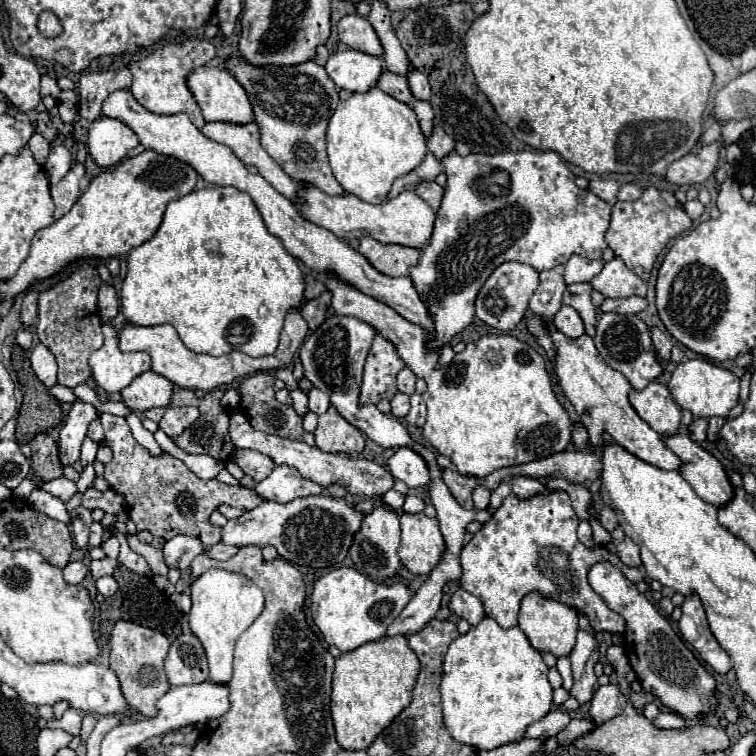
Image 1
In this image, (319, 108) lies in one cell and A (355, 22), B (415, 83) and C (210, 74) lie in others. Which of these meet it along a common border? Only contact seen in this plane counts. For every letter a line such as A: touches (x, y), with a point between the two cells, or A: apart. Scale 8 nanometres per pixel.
A: apart
B: apart
C: touches (245, 91)

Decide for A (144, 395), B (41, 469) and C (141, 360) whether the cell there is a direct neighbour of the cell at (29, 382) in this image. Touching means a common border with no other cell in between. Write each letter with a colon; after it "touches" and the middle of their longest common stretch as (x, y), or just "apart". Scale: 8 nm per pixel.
A: apart
B: touches (37, 434)
C: apart

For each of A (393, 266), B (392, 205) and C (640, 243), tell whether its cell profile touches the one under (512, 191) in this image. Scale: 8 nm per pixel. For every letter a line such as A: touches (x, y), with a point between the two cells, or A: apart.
A: touches (415, 264)
B: touches (432, 231)
C: touches (608, 227)

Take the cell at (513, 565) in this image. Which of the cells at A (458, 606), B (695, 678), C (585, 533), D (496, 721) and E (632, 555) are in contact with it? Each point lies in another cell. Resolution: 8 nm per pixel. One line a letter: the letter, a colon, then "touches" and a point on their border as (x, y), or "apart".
A: touches (475, 597)
B: touches (601, 596)
C: touches (578, 539)
D: touches (499, 624)
E: touches (624, 563)

